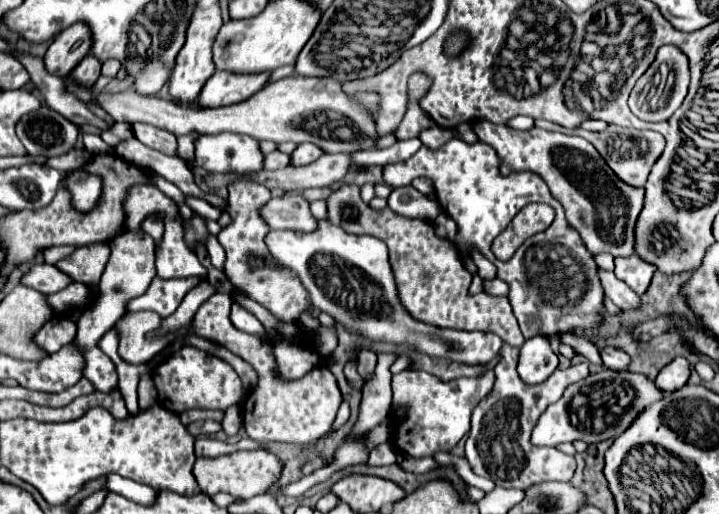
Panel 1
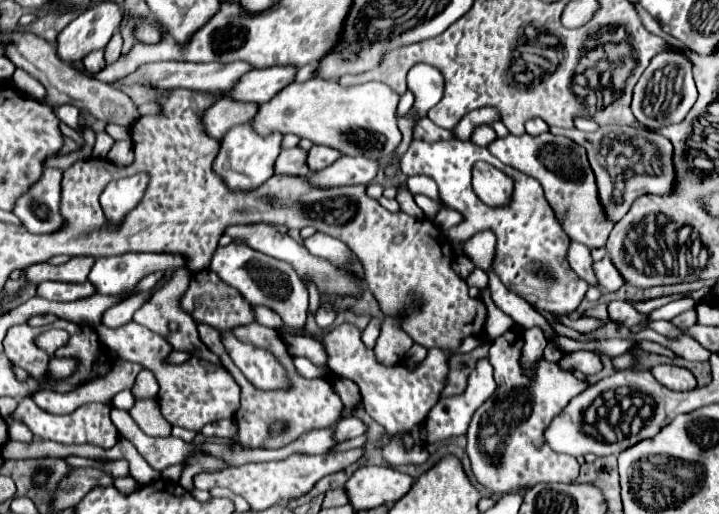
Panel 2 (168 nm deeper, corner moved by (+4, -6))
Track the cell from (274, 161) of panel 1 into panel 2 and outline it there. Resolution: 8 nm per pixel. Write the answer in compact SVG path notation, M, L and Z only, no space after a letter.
M291 148L283 150L275 162L275 174L289 174L289 176L305 176L309 168L305 168L305 150Z

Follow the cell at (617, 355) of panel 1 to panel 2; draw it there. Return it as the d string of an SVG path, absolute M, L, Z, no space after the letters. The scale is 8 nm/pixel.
M579 350L579 352L571 352L569 356L563 356L559 360L561 368L565 370L579 370L583 374L597 374L603 370L603 362L599 358L597 352L589 352L589 350Z

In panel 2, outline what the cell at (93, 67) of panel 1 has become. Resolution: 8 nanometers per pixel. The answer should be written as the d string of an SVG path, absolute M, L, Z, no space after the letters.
M103 50L91 52L89 56L85 56L85 58L81 60L81 64L83 64L85 72L89 72L89 74L97 74L97 72L101 72L101 70L105 68L105 60L103 60Z

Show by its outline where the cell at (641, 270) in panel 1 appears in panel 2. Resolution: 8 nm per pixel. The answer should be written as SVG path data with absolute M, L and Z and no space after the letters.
M605 256L601 262L593 264L595 272L597 272L597 280L601 280L601 286L609 292L617 292L621 286L625 286L625 278L621 276L621 272L613 266L611 258Z

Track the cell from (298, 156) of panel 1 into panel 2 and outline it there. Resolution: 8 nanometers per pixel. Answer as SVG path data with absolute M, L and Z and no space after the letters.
M313 146L307 152L307 166L309 170L321 170L327 168L329 164L333 164L333 160L337 160L341 154L333 148L325 148L325 146Z

